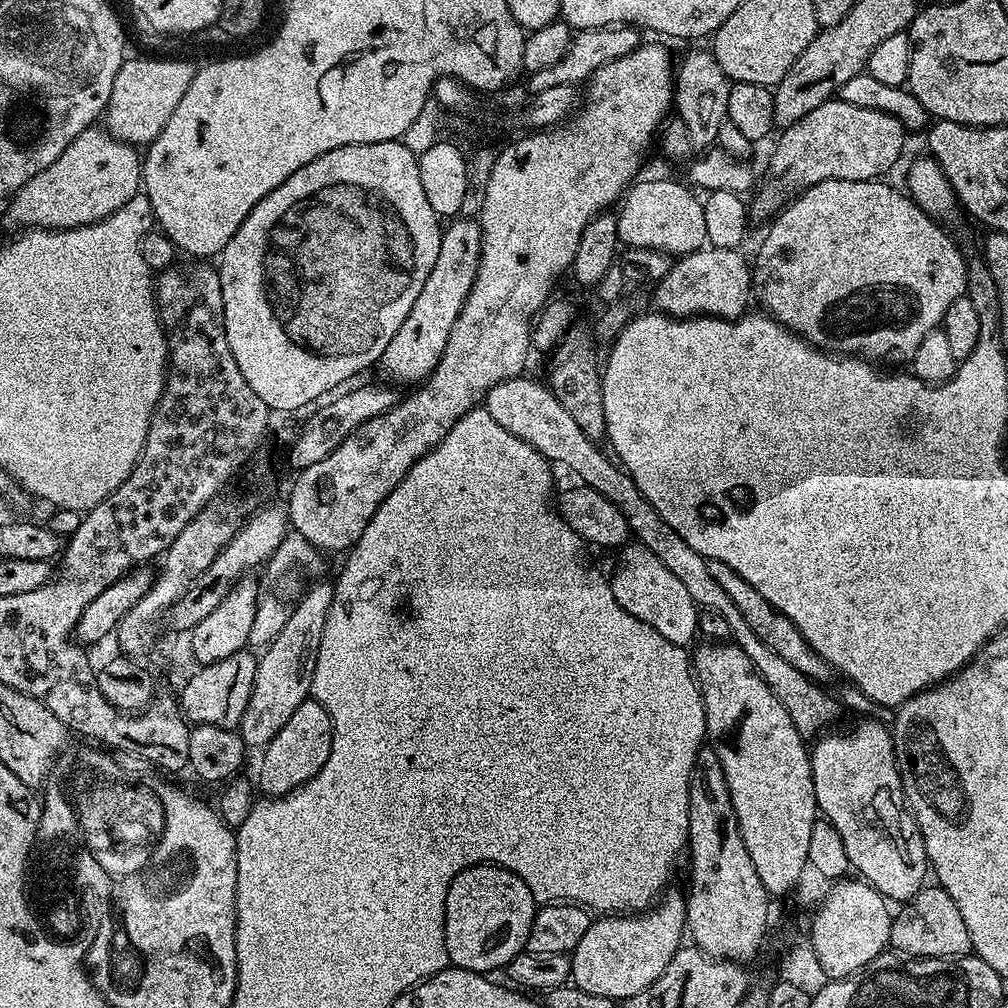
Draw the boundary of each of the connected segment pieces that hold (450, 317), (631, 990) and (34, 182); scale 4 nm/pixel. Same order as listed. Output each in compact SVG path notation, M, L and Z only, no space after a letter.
M456 218L451 221L452 224L443 229L440 233L440 249L438 250L438 258L434 258L434 270L430 270L430 278L426 278L426 283L422 285L422 290L418 294L418 299L414 301L414 306L410 306L410 314L406 314L406 322L402 322L402 326L398 326L398 334L394 334L394 338L390 338L390 346L386 346L386 350L380 355L378 361L378 369L385 376L387 383L392 386L401 386L400 384L412 384L408 386L416 386L427 380L428 375L438 366L438 362L442 358L442 354L446 350L446 342L450 342L450 330L454 330L454 322L458 318L458 314L462 310L462 306L466 302L466 298L470 294L470 290L474 286L474 278L478 270L478 262L480 261L480 226L475 219Z
M673 890L663 893L647 910L635 914L604 914L593 919L590 930L578 942L578 946L570 955L572 957L571 983L575 987L586 990L586 994L598 994L610 998L613 1002L630 1000L634 994L646 990L659 978L662 970L670 966L670 958L682 947L688 923L688 906L683 895Z
M103 127L82 130L42 174L34 174L7 205L8 216L25 229L81 228L114 214L142 188L142 156L133 145L108 135Z

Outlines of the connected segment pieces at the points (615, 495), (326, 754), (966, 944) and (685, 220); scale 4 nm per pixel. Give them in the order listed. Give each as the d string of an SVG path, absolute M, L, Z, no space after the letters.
M521 374L510 378L506 382L498 382L484 395L482 407L488 411L490 418L502 426L510 434L522 438L534 450L538 450L553 465L565 464L574 475L577 476L581 485L593 488L602 493L626 518L631 535L639 543L646 546L646 550L651 550L661 562L666 562L667 568L682 581L682 586L686 586L690 598L701 609L709 608L718 614L722 614L730 626L732 640L750 658L750 662L756 668L756 673L770 686L774 698L786 706L786 714L790 714L790 722L794 722L795 729L798 730L801 737L805 740L813 739L818 733L818 728L825 726L831 718L836 718L840 714L840 706L836 699L832 698L819 683L809 680L808 676L801 671L794 670L790 662L786 662L779 654L774 654L754 630L750 630L750 625L746 623L746 618L742 618L738 606L734 606L734 601L730 599L730 594L714 582L714 574L710 574L708 561L698 550L693 550L689 544L682 542L666 522L662 522L662 514L646 502L642 490L630 479L628 473L607 451L600 452L600 446L582 434L582 429L578 427L578 422L574 422L574 417L554 398L552 389L540 384L536 380L527 380L527 375Z
M306 699L294 714L290 714L286 726L274 734L274 738L265 744L262 749L264 761L260 764L259 791L265 797L275 798L285 796L290 790L302 786L318 770L326 766L326 758L330 758L330 746L332 745L332 719L322 705L314 699Z
M925 886L901 908L904 909L900 913L898 911L895 913L890 930L890 944L893 949L911 950L916 954L945 958L967 956L972 952L966 922L962 922L962 914L958 914L954 898L950 898L950 894L946 894L944 888Z
M637 179L625 191L616 216L620 244L629 248L649 248L666 252L673 258L703 249L706 238L706 214L701 197L687 183L676 180Z

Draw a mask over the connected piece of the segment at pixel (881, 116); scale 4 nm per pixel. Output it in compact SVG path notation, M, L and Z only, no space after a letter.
M833 98L822 106L814 106L810 114L798 118L798 122L779 134L780 141L768 160L768 177L761 188L759 185L755 189L753 200L750 200L755 215L757 212L760 216L771 217L779 213L790 198L823 180L875 180L883 177L883 172L890 171L904 152L906 129L890 114Z

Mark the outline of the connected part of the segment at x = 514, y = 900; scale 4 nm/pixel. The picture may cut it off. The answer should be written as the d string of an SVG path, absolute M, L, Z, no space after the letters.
M495 862L463 868L450 882L450 890L446 894L444 933L449 961L457 968L481 974L492 974L495 968L507 969L508 963L528 947L530 926L536 917L537 907L534 894L530 894L530 886L526 886L526 882L508 868L501 868Z

